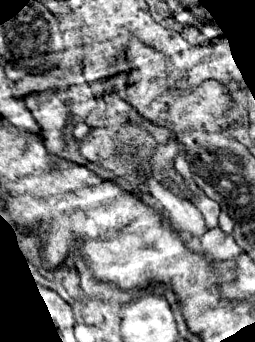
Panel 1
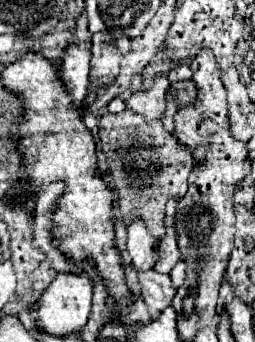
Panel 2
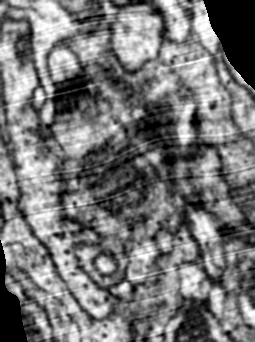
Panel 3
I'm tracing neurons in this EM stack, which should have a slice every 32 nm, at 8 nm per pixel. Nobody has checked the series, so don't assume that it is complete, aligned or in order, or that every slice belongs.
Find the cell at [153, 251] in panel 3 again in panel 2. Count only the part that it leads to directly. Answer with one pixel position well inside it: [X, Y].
[152, 105]

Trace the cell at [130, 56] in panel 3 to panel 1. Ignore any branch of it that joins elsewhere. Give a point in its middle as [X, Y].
[152, 332]

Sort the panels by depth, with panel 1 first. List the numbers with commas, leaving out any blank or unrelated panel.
1, 2, 3

